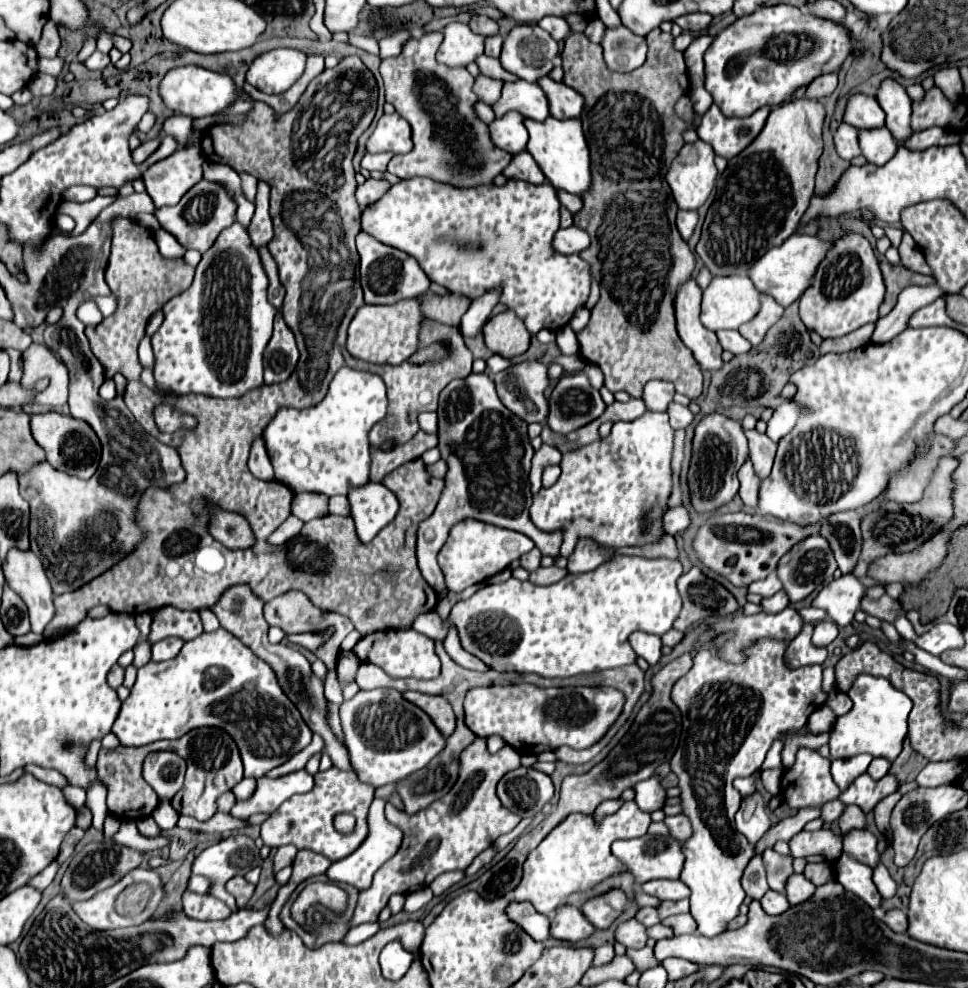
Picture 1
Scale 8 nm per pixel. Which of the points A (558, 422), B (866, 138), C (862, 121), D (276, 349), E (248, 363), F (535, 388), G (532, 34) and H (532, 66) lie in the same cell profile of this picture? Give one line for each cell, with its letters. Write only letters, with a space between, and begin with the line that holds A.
A
B
C
D
E
F
G H

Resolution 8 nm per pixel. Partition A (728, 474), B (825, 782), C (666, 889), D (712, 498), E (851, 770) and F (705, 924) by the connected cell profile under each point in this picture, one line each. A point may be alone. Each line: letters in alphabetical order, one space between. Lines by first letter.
A D
B
C
E
F

